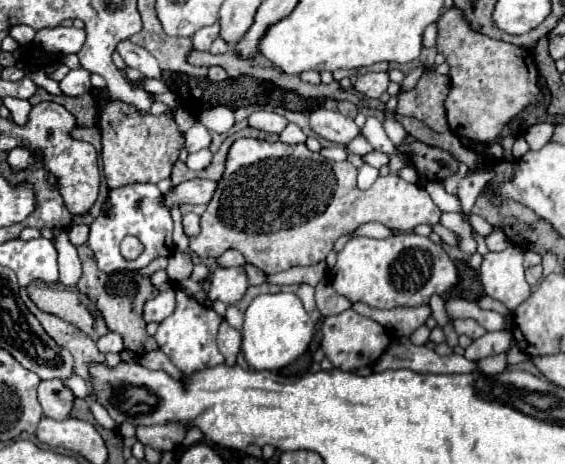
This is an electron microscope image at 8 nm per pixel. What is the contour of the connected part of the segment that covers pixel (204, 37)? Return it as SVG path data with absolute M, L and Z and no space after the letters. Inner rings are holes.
M218 22L212 26L206 26L194 34L194 48L196 50L208 50L216 38L218 38Z

